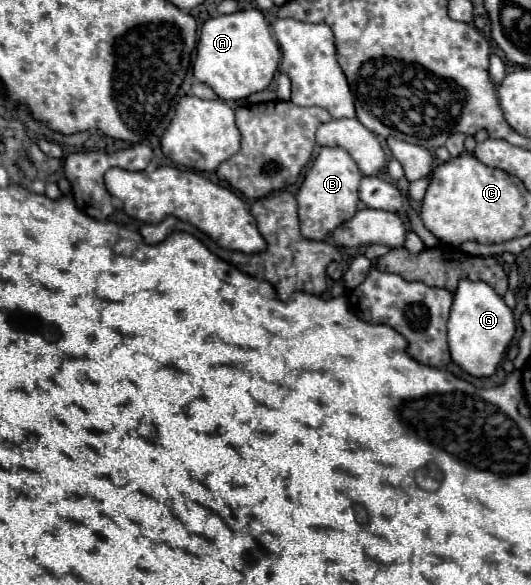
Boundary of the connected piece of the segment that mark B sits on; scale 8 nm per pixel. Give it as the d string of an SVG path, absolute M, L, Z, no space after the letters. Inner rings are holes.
M324 146L304 176L304 182L296 194L300 230L310 240L324 240L336 226L350 220L358 210L358 186L362 174L350 154L338 146Z

